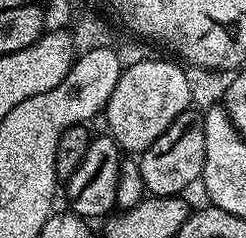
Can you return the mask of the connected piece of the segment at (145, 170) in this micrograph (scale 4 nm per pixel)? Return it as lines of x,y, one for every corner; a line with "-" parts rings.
196,110
178,114
161,136
145,152
139,153
138,163
142,170
142,182
153,196
179,196
187,193
192,183
204,175
206,162
206,130
204,117

